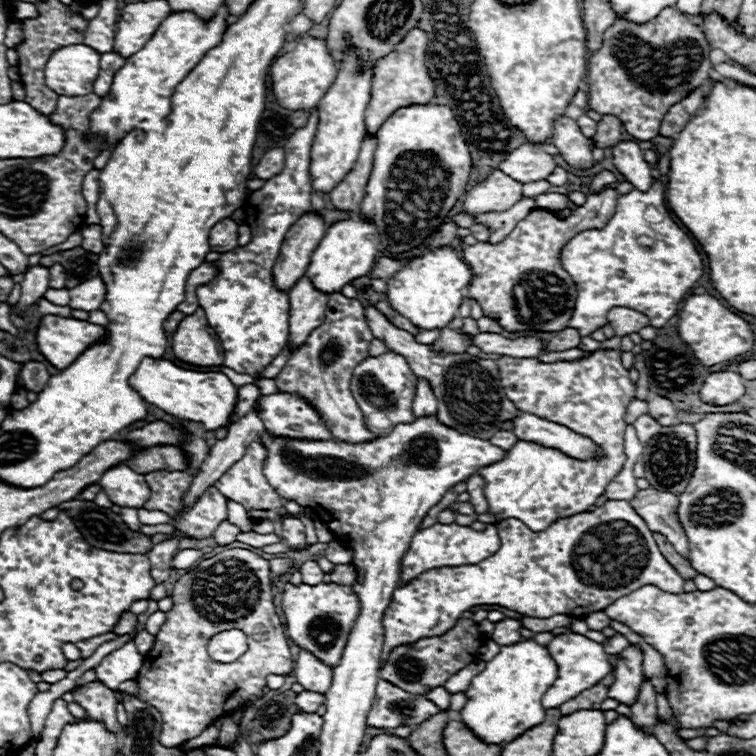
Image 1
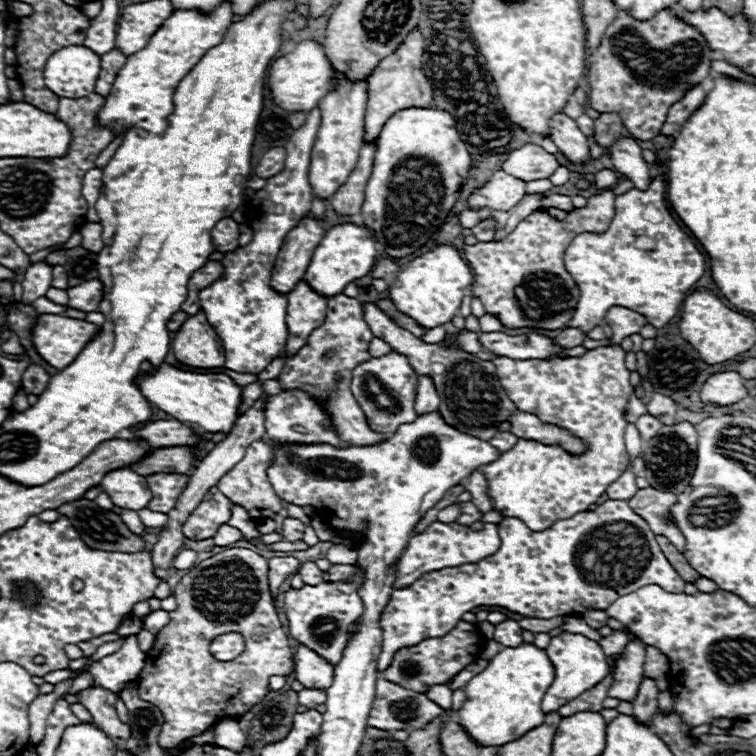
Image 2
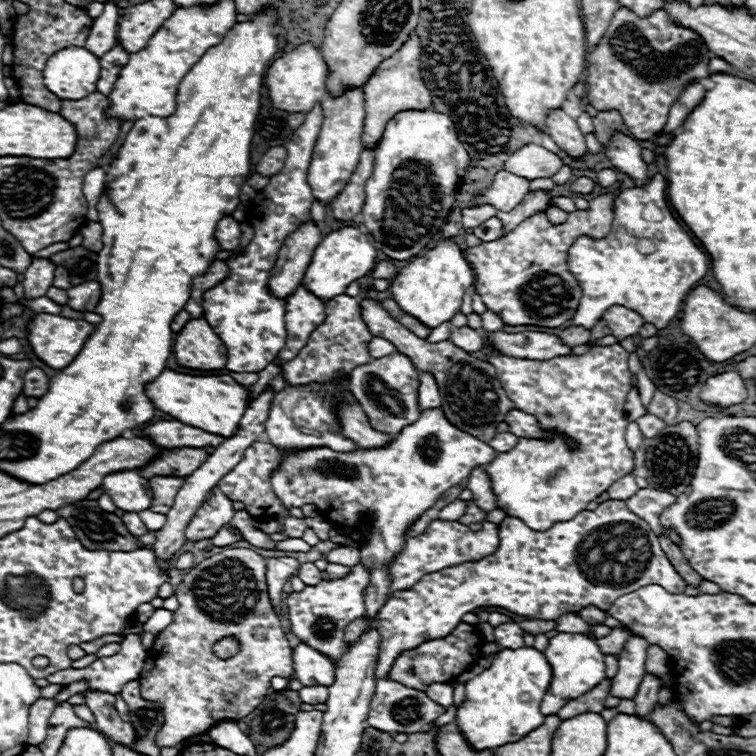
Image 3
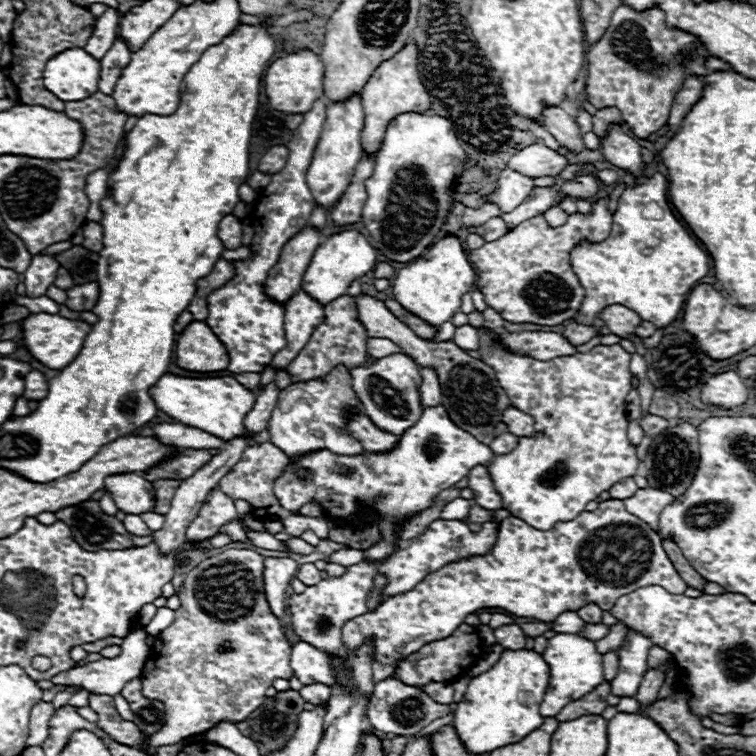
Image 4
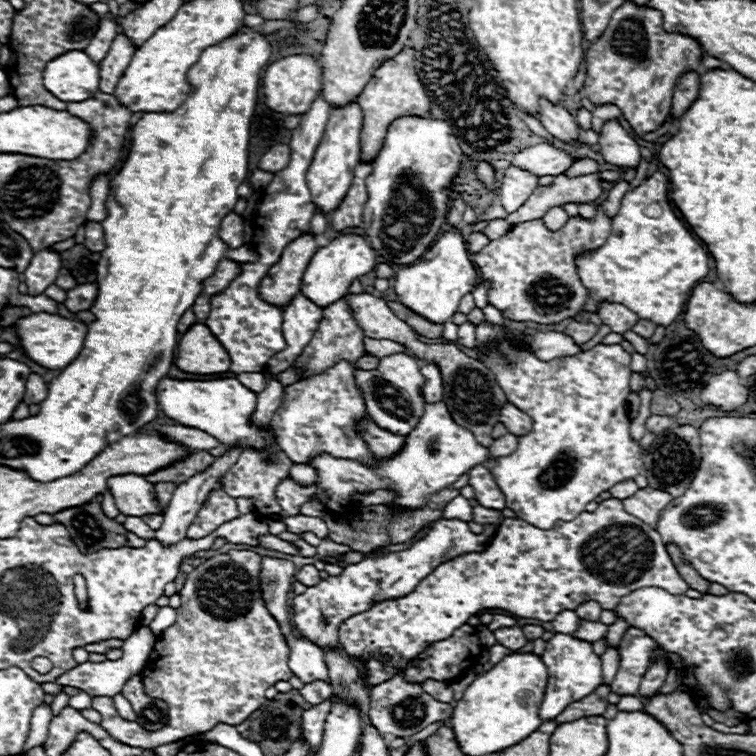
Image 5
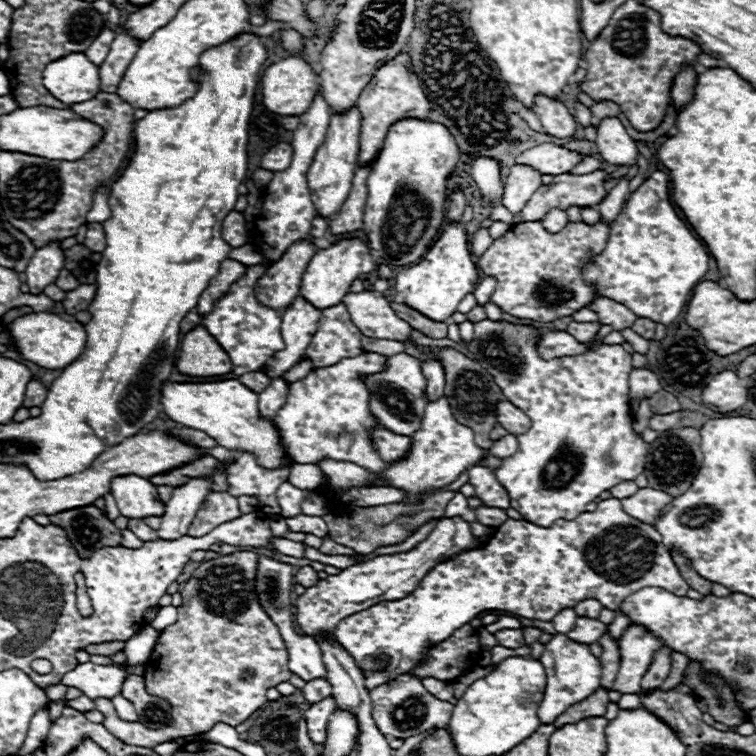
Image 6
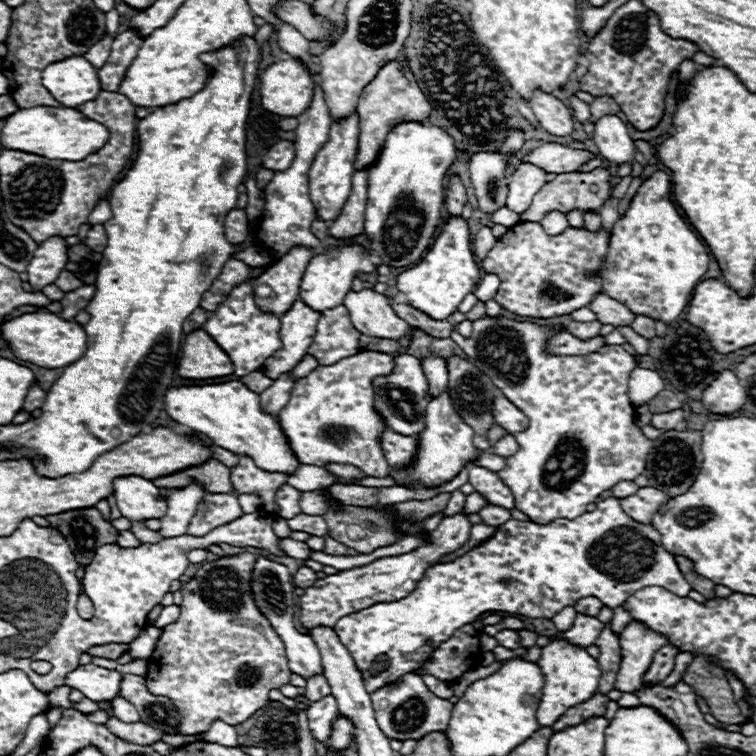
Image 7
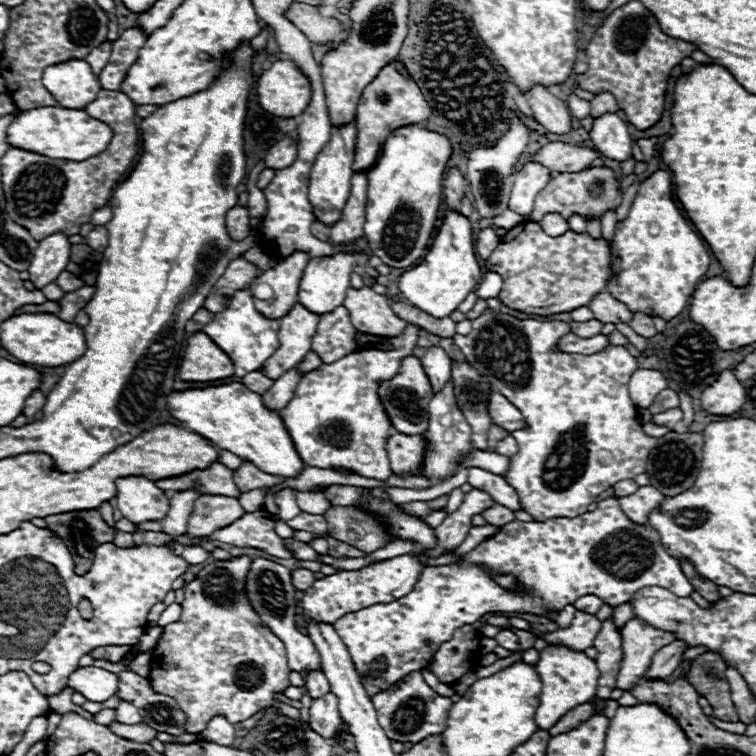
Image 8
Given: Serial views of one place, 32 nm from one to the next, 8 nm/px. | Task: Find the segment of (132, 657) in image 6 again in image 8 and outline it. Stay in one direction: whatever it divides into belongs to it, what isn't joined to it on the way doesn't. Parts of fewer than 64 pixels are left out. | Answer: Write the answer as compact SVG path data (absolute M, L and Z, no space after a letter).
M154 626L154 628L146 628L146 632L142 634L142 638L138 640L142 652L146 652L148 648L154 648L154 644L160 640L162 636L162 628L160 626Z

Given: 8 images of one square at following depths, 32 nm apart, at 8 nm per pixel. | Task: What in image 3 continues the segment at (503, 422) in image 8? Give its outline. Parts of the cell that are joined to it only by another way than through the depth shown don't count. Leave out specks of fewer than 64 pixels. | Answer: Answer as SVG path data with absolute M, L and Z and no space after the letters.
M510 410L504 418L504 422L510 426L512 434L518 434L518 438L540 438L546 436L544 430L538 428L536 418L532 418L530 414L522 412L522 410Z

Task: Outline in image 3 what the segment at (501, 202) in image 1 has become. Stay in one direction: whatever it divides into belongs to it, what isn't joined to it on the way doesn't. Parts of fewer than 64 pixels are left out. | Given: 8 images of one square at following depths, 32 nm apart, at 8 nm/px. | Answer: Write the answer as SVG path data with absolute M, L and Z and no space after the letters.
M500 170L494 178L492 188L488 188L478 198L478 204L492 204L502 212L510 212L526 198L526 194L530 194L530 180L508 170Z

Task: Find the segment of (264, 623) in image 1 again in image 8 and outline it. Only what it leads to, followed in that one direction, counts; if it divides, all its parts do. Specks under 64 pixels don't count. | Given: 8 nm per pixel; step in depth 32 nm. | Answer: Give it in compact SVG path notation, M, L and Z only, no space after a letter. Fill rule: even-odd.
M240 556L204 566L198 578L184 586L182 618L164 626L164 634L154 648L150 684L155 692L178 698L182 712L188 714L186 728L192 734L202 732L214 714L222 714L236 724L262 708L276 708L300 722L300 710L276 698L290 686L290 668L284 644L258 622L244 596L248 562L248 556ZM118 722L118 726L114 726L114 734L122 736L122 738L130 738L132 742L150 742L152 738L156 738L156 730L146 728L144 724L128 726L128 724Z

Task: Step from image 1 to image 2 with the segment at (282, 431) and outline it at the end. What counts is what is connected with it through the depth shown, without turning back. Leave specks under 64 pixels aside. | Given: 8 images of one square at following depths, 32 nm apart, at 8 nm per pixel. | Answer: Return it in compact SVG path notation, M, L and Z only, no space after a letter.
M284 390L270 396L266 406L266 436L274 444L330 444L334 448L348 448L350 442L338 438L326 410L304 390Z

